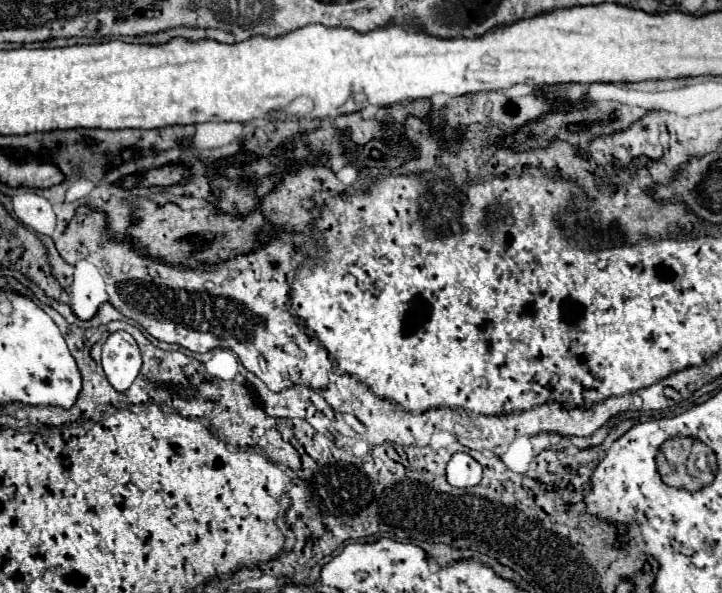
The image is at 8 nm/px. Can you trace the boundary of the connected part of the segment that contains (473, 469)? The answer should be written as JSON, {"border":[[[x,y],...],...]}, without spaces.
{"border":[[[456,452],[446,466],[446,478],[456,488],[476,486],[482,480],[482,466],[466,452]]]}

